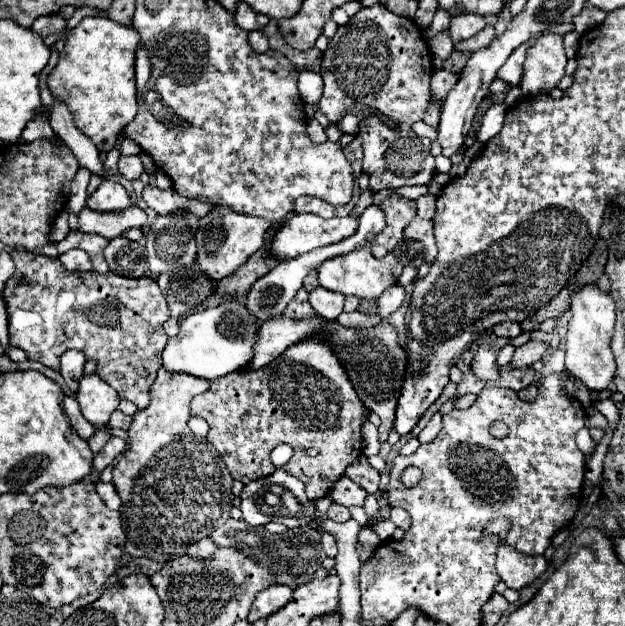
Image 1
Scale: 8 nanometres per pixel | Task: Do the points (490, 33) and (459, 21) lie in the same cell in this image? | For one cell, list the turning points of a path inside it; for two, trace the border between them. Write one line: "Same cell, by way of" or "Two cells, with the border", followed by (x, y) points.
Two cells, with the border (455, 45), (468, 40), (468, 38), (472, 38), (472, 36), (476, 36), (486, 25)

